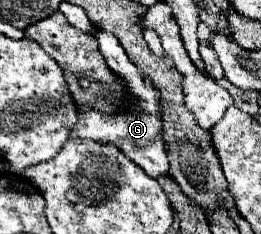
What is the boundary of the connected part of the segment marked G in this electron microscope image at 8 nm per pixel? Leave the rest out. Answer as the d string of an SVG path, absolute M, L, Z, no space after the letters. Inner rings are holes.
M97 31L95 33L97 41L99 41L99 51L105 57L105 63L109 65L109 69L123 79L125 89L129 91L129 97L133 99L133 103L125 105L123 113L117 115L101 115L95 109L81 109L77 107L77 123L73 125L69 137L77 137L77 139L93 139L99 143L111 143L117 149L121 149L121 153L125 153L133 163L137 163L149 177L157 179L169 173L169 161L167 161L167 145L163 141L163 105L161 105L161 93L153 87L151 79L147 75L143 75L127 57L127 53L123 51L123 47L119 45L117 37L113 37L107 31Z

